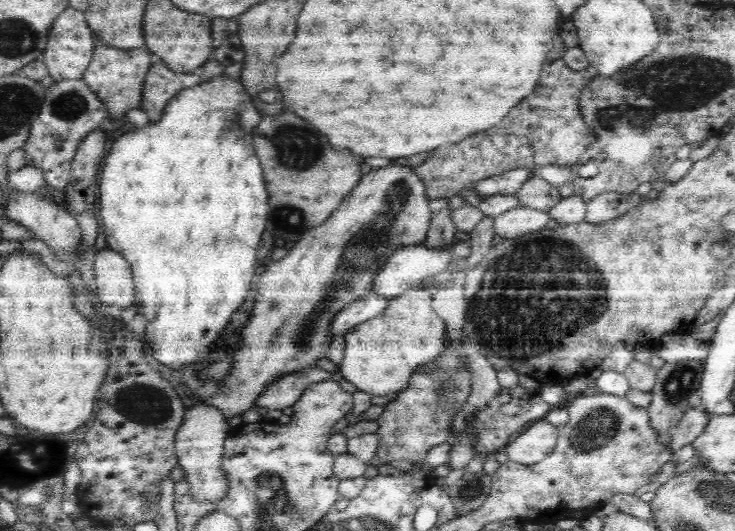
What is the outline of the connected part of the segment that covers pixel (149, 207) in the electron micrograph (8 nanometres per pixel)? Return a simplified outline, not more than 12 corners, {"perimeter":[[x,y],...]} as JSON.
{"perimeter":[[216,76],[103,160],[148,358],[207,356],[268,214],[260,112]]}

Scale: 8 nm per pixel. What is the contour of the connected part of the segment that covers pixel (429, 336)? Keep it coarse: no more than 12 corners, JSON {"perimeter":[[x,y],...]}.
{"perimeter":[[429,289],[388,299],[344,334],[338,377],[404,389],[444,350]]}

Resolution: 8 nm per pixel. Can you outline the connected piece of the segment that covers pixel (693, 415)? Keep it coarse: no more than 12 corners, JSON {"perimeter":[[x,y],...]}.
{"perimeter":[[689,407],[680,419],[671,452],[688,444],[704,430],[710,413]]}

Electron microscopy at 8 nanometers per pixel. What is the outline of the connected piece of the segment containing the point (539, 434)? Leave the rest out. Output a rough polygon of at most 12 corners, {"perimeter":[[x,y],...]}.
{"perimeter":[[542,418],[515,435],[508,460],[533,465],[555,449],[559,427]]}

